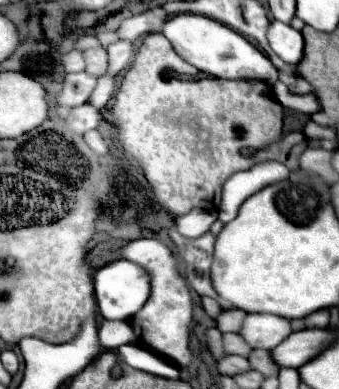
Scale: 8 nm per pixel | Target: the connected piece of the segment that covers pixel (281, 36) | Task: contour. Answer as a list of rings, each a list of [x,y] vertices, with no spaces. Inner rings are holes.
[[[273,20],[267,30],[271,50],[287,64],[297,64],[303,58],[303,36],[289,24]]]

